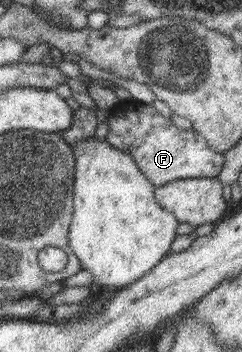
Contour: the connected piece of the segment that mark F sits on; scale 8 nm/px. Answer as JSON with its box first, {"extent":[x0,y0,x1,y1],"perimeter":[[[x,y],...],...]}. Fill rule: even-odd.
{"extent":[104,101,224,185],"perimeter":[[[119,101],[106,117],[109,126],[104,137],[115,149],[128,153],[141,173],[154,185],[189,178],[215,178],[221,171],[224,154],[213,151],[205,138],[192,129],[179,129],[168,117],[161,116],[151,104]]]}

